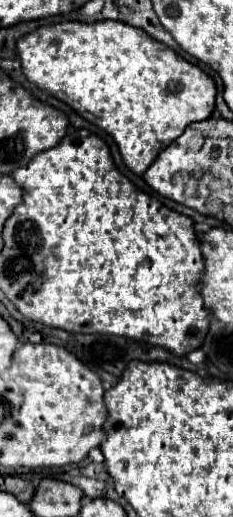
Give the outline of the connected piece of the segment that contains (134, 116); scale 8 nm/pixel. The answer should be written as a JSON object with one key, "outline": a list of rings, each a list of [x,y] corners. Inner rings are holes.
{"outline":[[[62,21],[44,25],[18,41],[18,57],[24,75],[40,89],[74,107],[84,119],[102,127],[118,143],[124,163],[142,175],[162,149],[182,135],[186,125],[204,121],[216,103],[216,83],[200,67],[182,59],[164,43],[148,37],[146,31],[120,21]]]}

